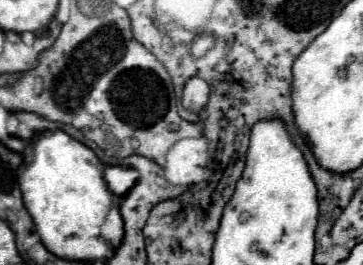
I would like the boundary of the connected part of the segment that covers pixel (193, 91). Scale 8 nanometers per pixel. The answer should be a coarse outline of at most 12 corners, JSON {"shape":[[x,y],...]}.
{"shape":[[190,77],[182,91],[182,105],[200,113],[210,97],[210,85]]}

